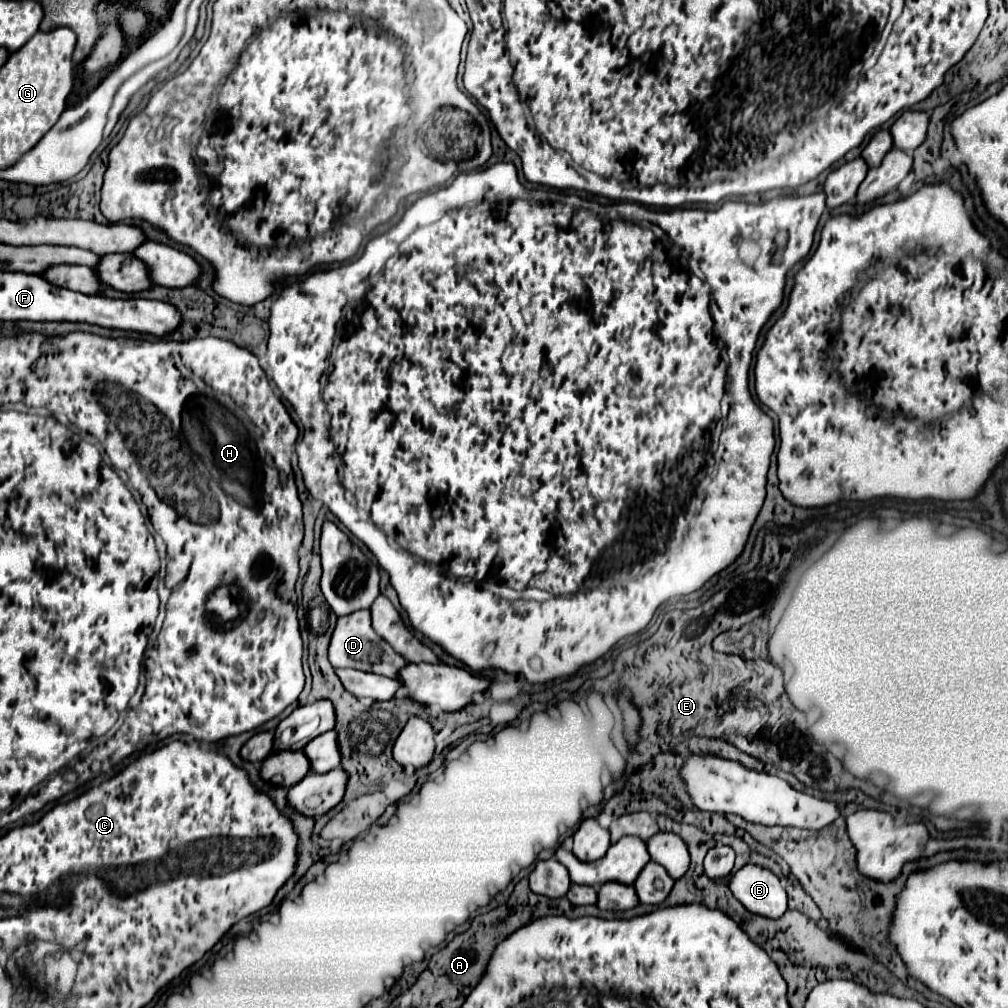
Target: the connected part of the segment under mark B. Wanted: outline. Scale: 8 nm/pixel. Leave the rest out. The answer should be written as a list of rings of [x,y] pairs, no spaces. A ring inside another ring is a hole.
[[[746,863],[740,867],[732,875],[728,887],[748,911],[758,915],[778,919],[788,909],[788,895],[780,879],[760,865]]]

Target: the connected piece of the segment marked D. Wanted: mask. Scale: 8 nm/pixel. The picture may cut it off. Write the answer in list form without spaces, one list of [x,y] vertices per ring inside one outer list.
[[[358,609],[350,615],[338,617],[330,645],[328,645],[328,661],[334,667],[352,667],[352,669],[368,671],[368,673],[378,673],[384,677],[396,677],[398,669],[406,665],[406,659],[394,653],[394,649],[390,649],[390,645],[386,645],[386,641],[374,633],[374,629],[370,627],[368,609]]]

